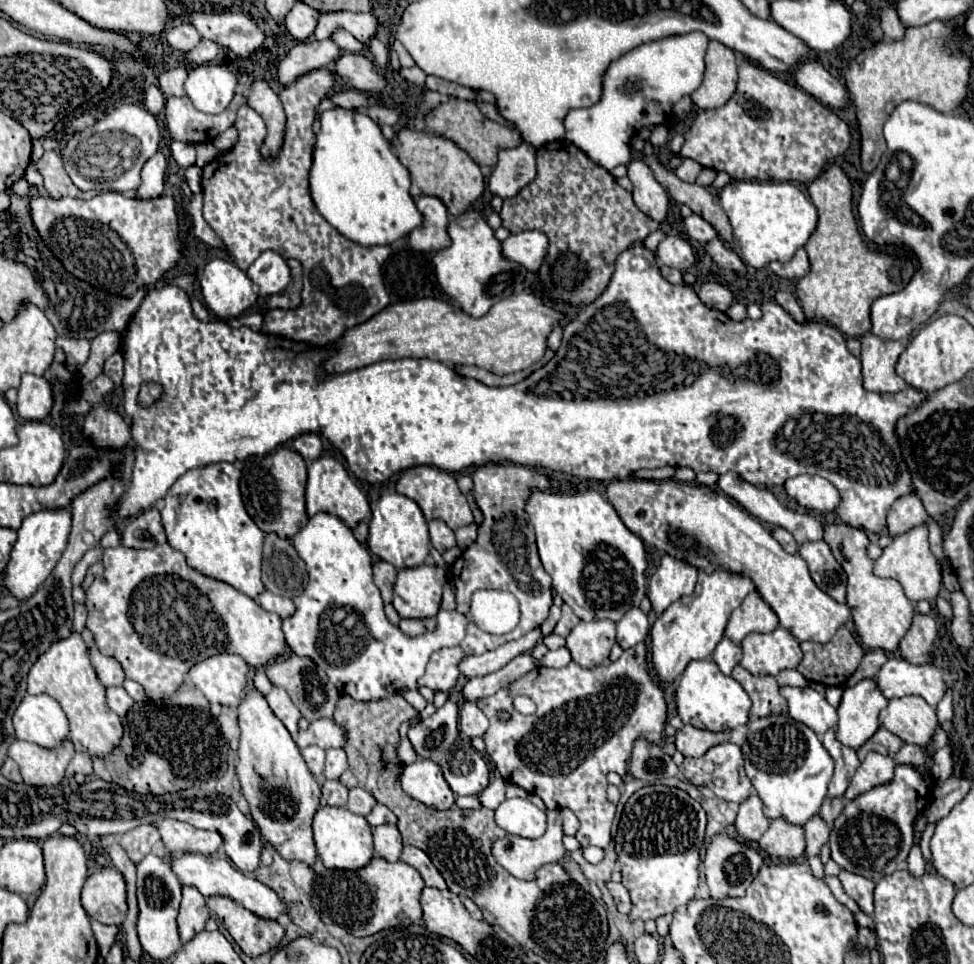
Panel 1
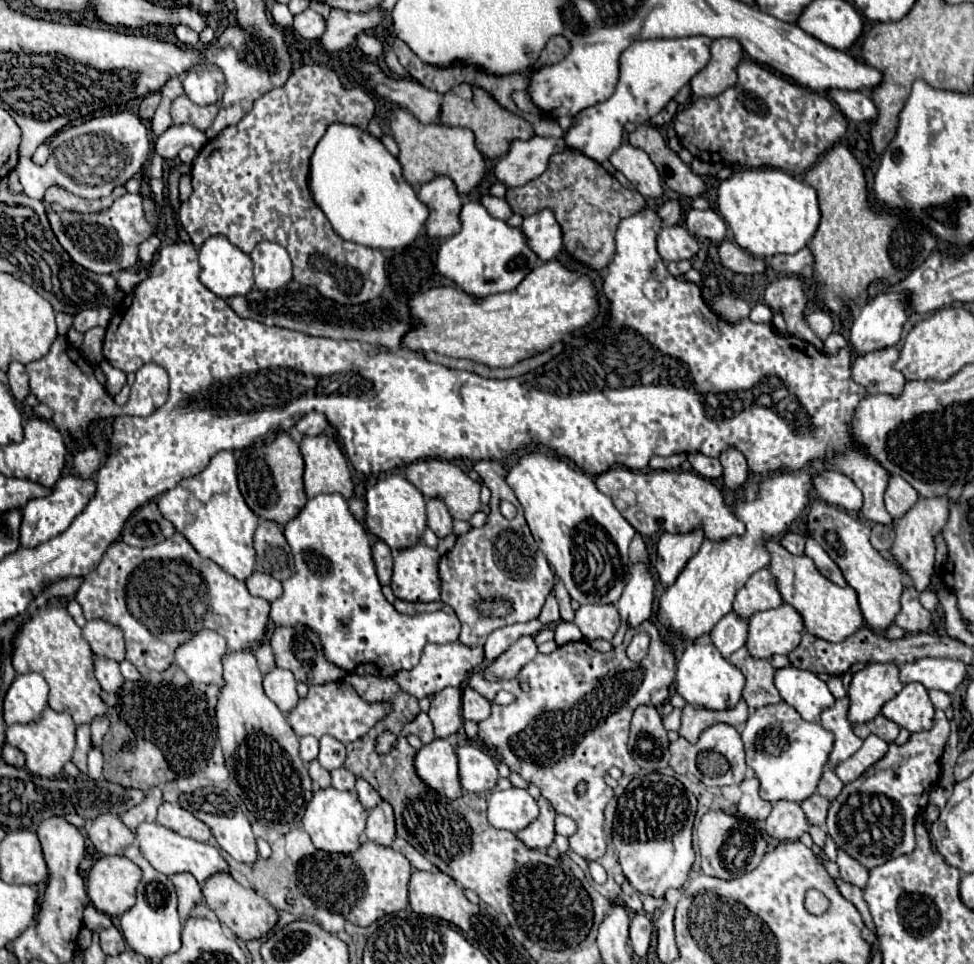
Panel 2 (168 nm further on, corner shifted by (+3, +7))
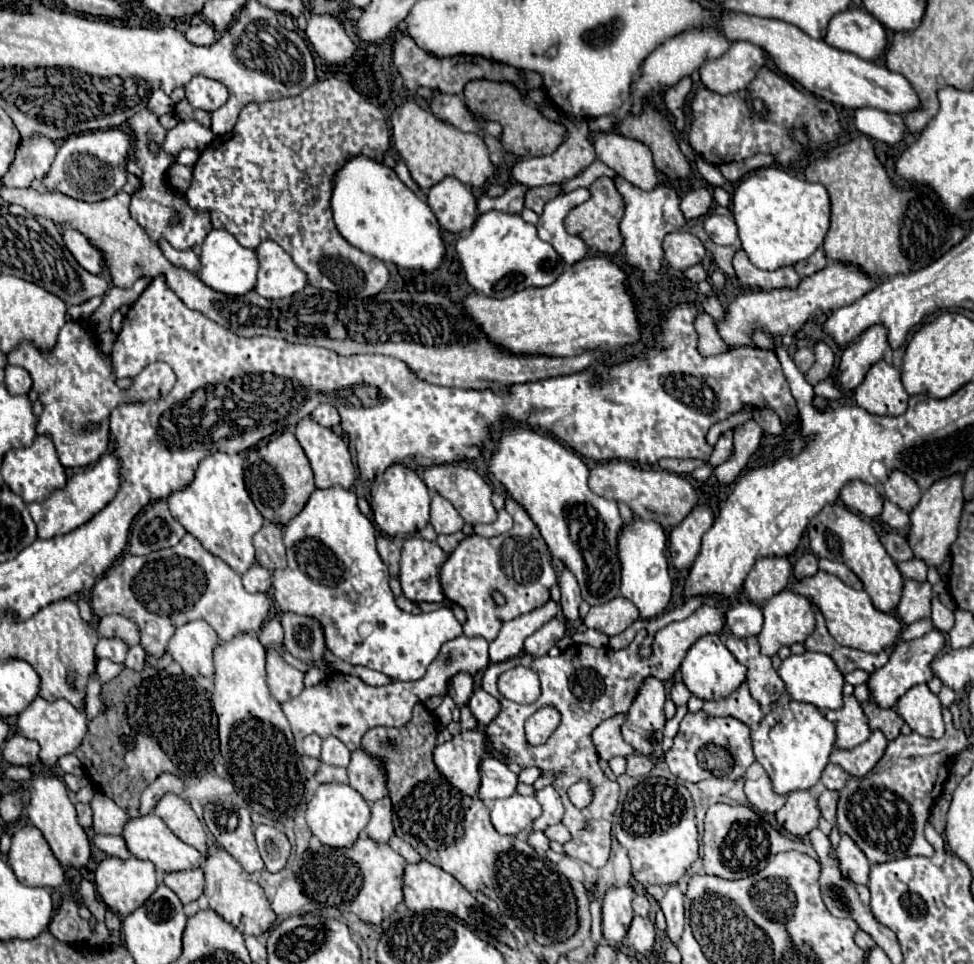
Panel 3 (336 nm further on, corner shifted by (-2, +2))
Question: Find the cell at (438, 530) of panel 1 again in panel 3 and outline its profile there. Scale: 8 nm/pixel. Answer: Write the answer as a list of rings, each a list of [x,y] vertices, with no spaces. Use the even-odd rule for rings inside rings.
[[[434,494],[430,503],[430,524],[434,526],[436,534],[454,534],[462,530],[464,520],[446,498]]]

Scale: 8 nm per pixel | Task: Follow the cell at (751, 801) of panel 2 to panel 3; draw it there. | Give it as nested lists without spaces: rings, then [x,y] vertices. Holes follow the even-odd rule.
[[[762,776],[758,780],[746,780],[744,792],[748,802],[762,814],[776,814],[786,802],[784,796],[774,794],[768,776]]]

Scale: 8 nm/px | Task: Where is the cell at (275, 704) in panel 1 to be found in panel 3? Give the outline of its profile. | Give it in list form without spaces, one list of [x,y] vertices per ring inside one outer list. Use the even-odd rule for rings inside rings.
[[[278,652],[266,654],[266,672],[268,672],[268,688],[280,704],[296,698],[304,690],[302,684],[304,674],[286,664],[282,656],[278,656]]]

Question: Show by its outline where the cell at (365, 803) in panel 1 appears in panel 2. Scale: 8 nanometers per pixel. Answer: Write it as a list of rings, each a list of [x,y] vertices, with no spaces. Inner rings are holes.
[[[339,767],[337,771],[331,771],[331,785],[339,791],[355,793],[355,775],[345,767]]]

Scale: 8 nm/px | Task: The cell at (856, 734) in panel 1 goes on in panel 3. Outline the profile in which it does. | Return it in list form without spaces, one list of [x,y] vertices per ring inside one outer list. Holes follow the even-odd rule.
[[[936,628],[928,634],[924,634],[918,640],[910,640],[904,642],[900,640],[890,656],[890,660],[878,668],[876,672],[870,674],[868,678],[868,688],[870,688],[870,696],[872,700],[880,706],[880,708],[894,708],[894,704],[898,702],[900,696],[904,696],[912,686],[916,684],[926,684],[928,680],[932,680],[932,672],[930,672],[930,662],[934,660],[934,656],[944,648],[944,636],[942,632],[938,632]]]

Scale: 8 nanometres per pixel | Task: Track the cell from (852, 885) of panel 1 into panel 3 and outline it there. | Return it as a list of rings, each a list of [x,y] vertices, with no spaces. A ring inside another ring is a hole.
[[[842,836],[838,848],[836,848],[838,864],[842,876],[856,884],[868,884],[868,872],[870,872],[870,862],[862,854],[862,850],[850,840],[850,836]]]

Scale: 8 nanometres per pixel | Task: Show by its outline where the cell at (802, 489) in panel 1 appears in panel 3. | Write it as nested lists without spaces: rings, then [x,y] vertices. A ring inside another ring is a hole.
[[[860,480],[848,482],[842,490],[840,490],[840,500],[854,512],[864,514],[868,518],[874,518],[882,512],[882,496],[880,492],[870,486],[870,484],[862,484]]]

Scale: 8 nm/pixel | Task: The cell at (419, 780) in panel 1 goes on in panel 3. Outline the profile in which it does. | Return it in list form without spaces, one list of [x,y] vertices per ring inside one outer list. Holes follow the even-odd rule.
[[[478,732],[478,746],[468,744],[462,734],[434,748],[434,764],[438,772],[462,794],[472,796],[480,784],[478,764],[484,756],[482,734]],[[478,756],[478,758],[476,758]]]

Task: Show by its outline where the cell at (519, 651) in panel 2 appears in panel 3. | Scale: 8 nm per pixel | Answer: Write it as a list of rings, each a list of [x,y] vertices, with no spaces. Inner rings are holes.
[[[550,620],[524,642],[524,652],[530,656],[544,656],[564,636],[566,626],[560,620]]]

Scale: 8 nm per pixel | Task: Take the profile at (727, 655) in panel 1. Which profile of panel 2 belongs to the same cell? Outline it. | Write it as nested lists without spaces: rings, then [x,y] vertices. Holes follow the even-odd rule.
[[[729,611],[711,631],[711,641],[723,657],[729,657],[733,651],[741,649],[747,641],[747,619],[741,619],[735,611]]]

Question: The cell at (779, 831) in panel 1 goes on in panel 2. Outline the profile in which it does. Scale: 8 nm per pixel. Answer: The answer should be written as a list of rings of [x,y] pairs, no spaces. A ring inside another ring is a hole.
[[[777,801],[765,821],[765,829],[777,841],[797,841],[805,831],[809,831],[809,823],[799,803]]]

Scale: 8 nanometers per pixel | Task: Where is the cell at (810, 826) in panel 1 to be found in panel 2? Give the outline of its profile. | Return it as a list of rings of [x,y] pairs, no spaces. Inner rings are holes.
[[[813,793],[809,799],[801,803],[807,819],[811,825],[825,825],[825,817],[829,811],[829,801],[817,793]]]

